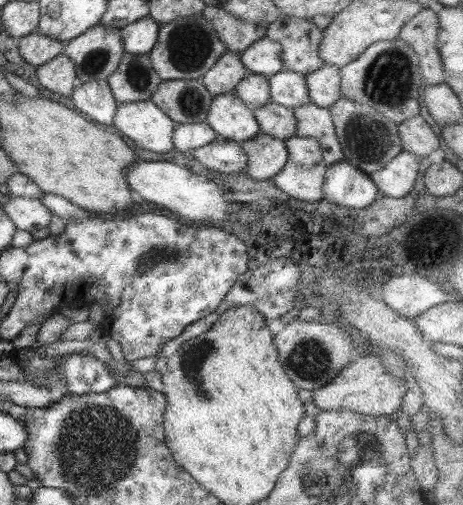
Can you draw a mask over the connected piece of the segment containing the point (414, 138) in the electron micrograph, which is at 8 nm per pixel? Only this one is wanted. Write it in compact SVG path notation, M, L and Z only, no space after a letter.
M420 115L398 124L397 133L401 140L401 150L416 158L428 157L440 145L439 138Z

